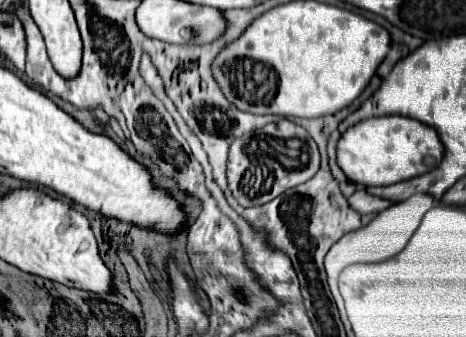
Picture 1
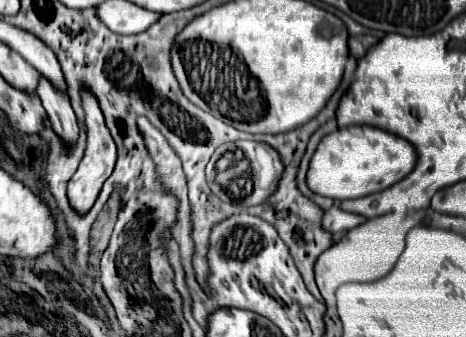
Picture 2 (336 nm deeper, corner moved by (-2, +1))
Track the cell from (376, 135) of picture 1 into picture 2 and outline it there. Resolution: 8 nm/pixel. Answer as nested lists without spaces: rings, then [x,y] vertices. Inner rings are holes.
[[[351,125],[345,129],[337,129],[321,139],[309,163],[307,187],[317,195],[337,201],[359,199],[371,193],[379,193],[389,185],[401,181],[411,173],[415,161],[417,153],[409,141],[377,127]]]

